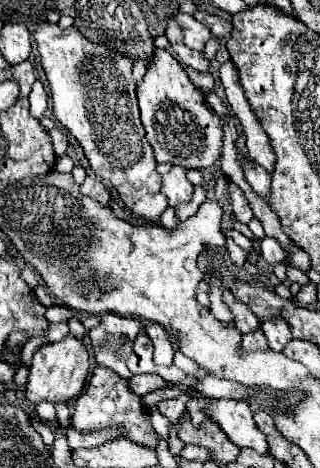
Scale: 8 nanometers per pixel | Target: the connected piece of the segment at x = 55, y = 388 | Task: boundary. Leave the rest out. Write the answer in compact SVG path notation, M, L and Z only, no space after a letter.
M65 335L59 343L47 343L41 345L31 361L29 367L29 379L27 379L27 399L31 399L35 405L41 401L63 401L67 403L69 399L77 397L83 391L85 379L89 373L89 353L83 345L81 339L75 335Z

